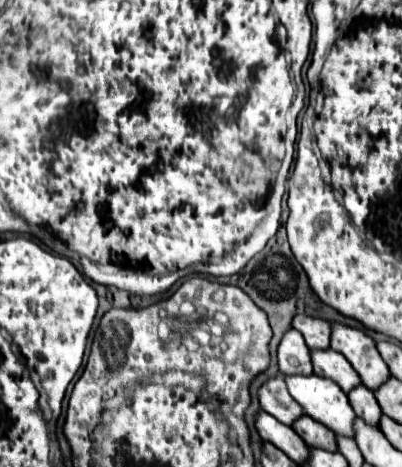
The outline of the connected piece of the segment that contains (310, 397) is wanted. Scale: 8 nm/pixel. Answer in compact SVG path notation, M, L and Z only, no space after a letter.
M290 375L284 379L288 383L290 395L312 419L326 425L336 435L354 437L356 415L346 393L336 383L318 375Z

